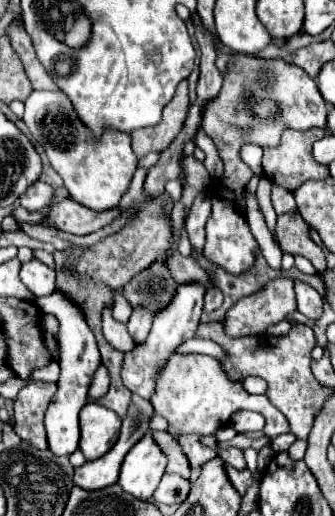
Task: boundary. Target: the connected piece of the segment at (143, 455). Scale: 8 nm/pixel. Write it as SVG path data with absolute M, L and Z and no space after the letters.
M145 434L131 452L127 452L121 472L119 472L119 486L125 492L131 492L131 496L139 500L147 500L153 496L163 472L165 472L167 458L155 444L155 440Z

